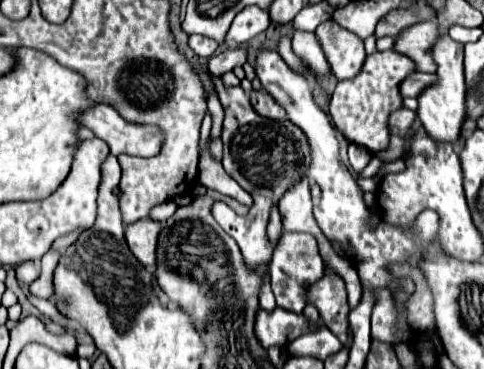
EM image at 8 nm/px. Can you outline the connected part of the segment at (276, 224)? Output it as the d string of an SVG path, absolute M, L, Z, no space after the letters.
M274 205L272 211L270 211L270 221L268 221L268 239L270 239L272 245L276 245L276 239L280 237L280 231L282 231L282 219L280 219L278 205Z

